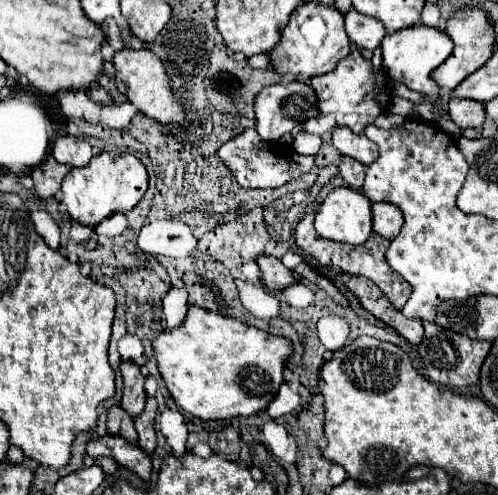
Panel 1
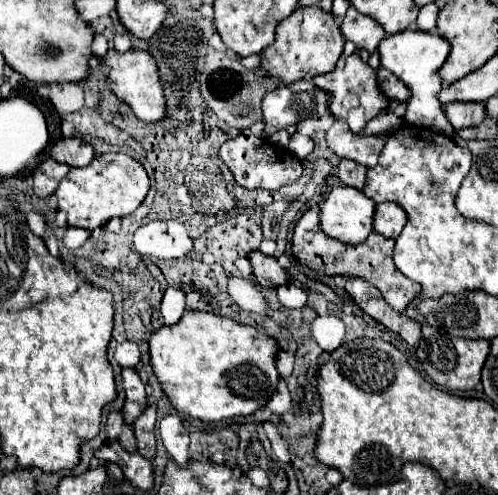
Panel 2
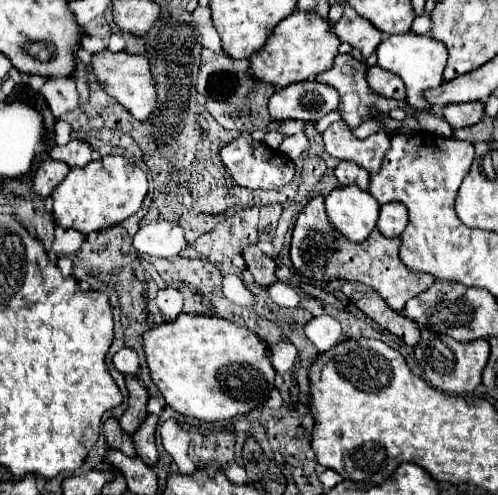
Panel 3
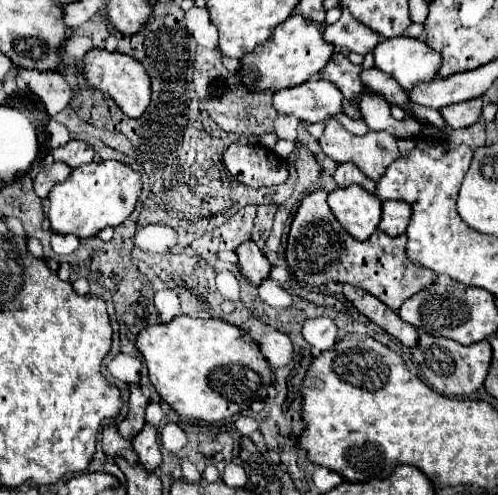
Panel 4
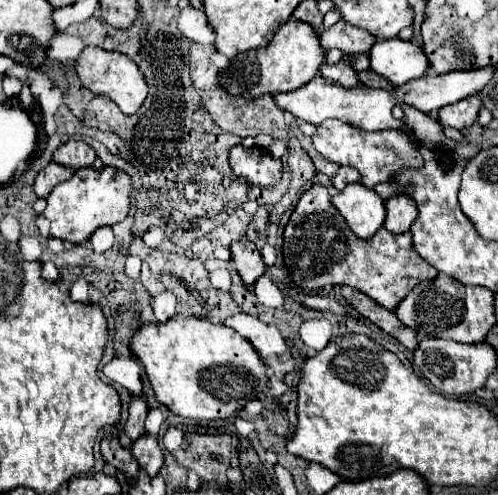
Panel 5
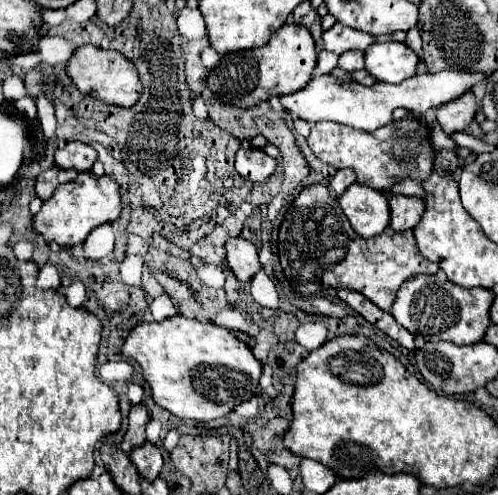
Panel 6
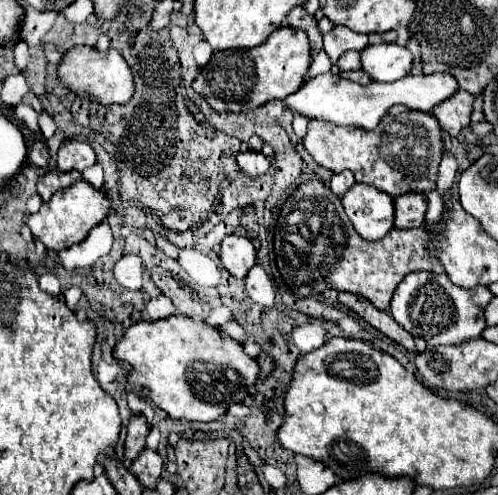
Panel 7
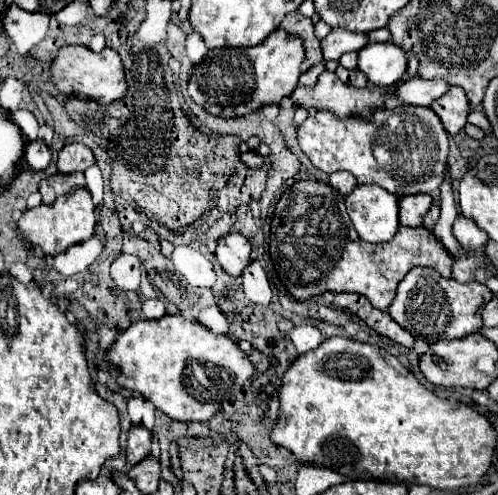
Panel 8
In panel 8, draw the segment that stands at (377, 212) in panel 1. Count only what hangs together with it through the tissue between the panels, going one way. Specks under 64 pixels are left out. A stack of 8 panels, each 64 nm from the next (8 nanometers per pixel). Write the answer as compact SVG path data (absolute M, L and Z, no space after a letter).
M416 194L400 198L400 224L402 226L422 226L422 218L432 206L430 194Z

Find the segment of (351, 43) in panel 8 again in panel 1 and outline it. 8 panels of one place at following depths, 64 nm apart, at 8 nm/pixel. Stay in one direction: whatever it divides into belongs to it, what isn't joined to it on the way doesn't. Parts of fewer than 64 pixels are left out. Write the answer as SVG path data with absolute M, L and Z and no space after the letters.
M350 10L344 16L344 30L348 34L348 38L360 46L360 48L368 48L374 50L380 46L382 38L386 36L384 26L380 24L380 20L372 18L372 16L364 16L356 10Z

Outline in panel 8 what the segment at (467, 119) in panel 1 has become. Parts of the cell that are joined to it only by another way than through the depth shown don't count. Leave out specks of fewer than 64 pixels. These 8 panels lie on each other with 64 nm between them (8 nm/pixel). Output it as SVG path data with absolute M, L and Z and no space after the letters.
M450 86L444 96L436 98L430 104L430 108L440 116L446 132L452 136L464 128L468 112L470 112L468 98L460 86Z

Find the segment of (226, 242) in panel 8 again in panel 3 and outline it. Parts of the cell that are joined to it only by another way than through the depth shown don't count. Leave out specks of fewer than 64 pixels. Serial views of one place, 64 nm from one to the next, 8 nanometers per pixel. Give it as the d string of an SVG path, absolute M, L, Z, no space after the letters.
M246 246L242 250L242 258L246 262L246 270L252 274L254 282L260 284L260 286L268 286L268 284L274 284L276 282L276 276L274 276L274 270L276 270L276 262L262 254L258 246Z

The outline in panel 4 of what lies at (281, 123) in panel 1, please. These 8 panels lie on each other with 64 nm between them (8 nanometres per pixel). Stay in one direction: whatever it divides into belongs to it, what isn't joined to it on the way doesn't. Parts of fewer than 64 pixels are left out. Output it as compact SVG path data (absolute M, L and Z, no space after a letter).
M310 78L308 82L274 92L278 114L292 114L302 122L324 122L330 116L344 114L344 96L328 80Z

